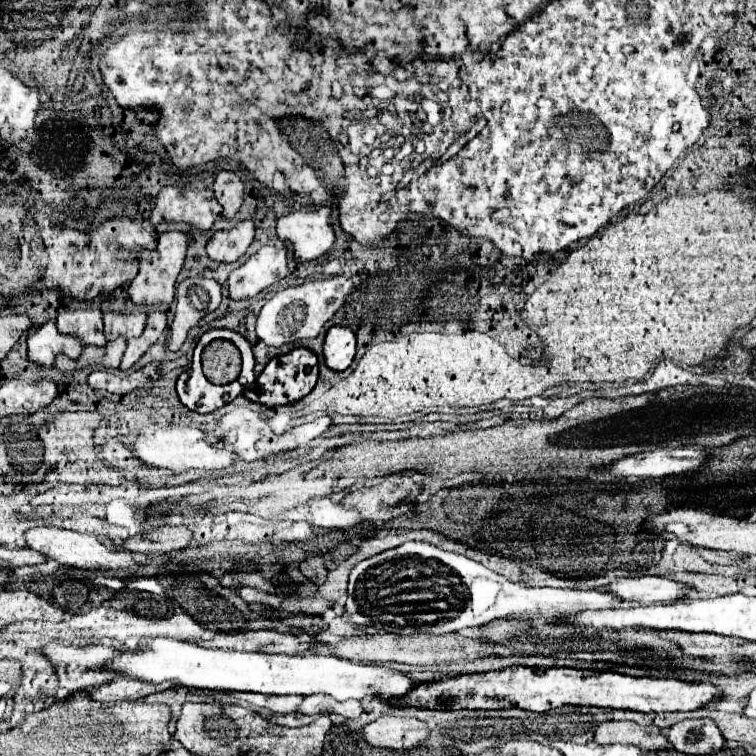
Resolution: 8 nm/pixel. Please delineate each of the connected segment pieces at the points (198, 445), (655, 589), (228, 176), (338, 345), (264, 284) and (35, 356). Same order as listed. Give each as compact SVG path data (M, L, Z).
M169 425L169 427L159 427L151 435L137 435L137 439L131 445L131 451L137 459L141 459L147 465L155 467L165 467L171 469L173 473L181 473L187 469L199 469L199 471L221 471L233 463L233 453L227 449L215 449L213 445L213 435L207 435L199 429L193 427L181 427L181 425Z
M619 577L609 581L603 591L619 597L625 607L633 607L651 605L657 601L671 603L685 597L689 587L675 583L667 577Z
M219 171L213 183L213 191L223 207L223 215L231 219L243 201L243 181L233 171Z
M333 325L325 335L325 363L333 371L343 371L355 357L355 333L345 325Z
M265 245L253 253L243 265L233 269L227 279L231 299L255 297L259 291L277 283L287 275L285 247Z
M49 319L47 323L29 331L27 349L29 349L29 359L33 363L51 365L57 353L65 353L71 359L77 359L83 345L81 341L77 341L77 337L65 337L65 333L57 329L55 321Z

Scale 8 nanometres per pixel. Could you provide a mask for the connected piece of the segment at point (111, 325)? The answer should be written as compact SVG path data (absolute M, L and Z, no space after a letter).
M103 311L103 323L105 323L105 337L107 341L117 339L119 335L123 337L139 337L143 327L145 327L145 311L137 313L113 313L113 311Z

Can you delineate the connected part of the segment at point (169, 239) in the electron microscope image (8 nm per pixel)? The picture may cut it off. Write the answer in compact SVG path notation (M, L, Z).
M165 231L159 235L159 245L155 249L157 255L141 257L139 273L133 283L129 283L129 297L137 305L153 305L153 303L171 303L175 295L175 281L183 267L185 253L187 253L187 235L183 231Z

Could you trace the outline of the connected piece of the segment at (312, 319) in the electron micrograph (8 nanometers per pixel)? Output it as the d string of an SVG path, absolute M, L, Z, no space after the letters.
M333 275L327 279L315 279L297 287L287 287L277 291L261 309L257 317L257 337L267 345L279 347L283 343L293 343L299 339L317 337L323 325L343 307L347 295L353 291L353 277Z

